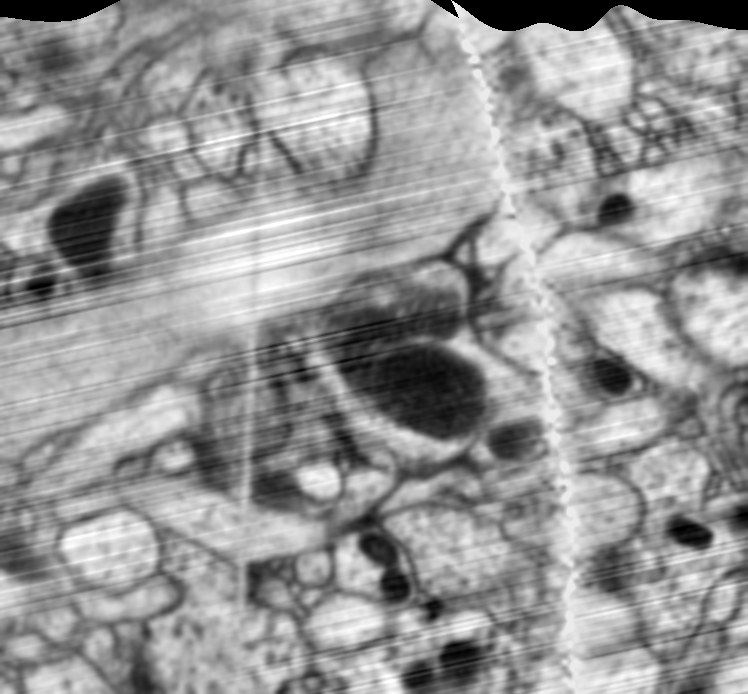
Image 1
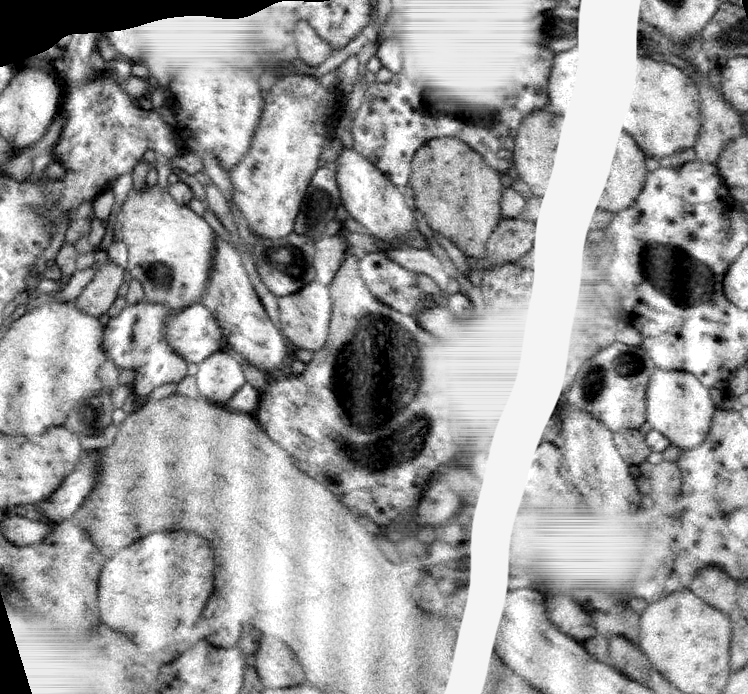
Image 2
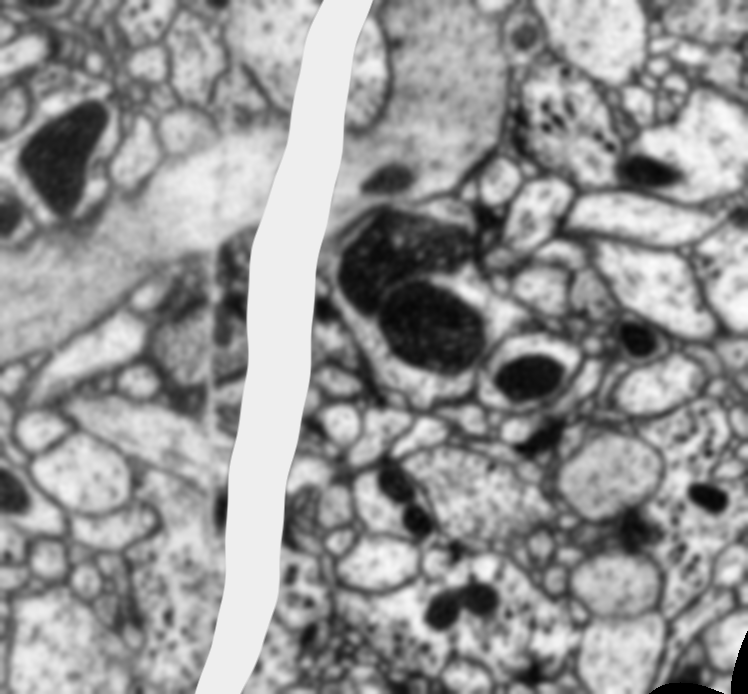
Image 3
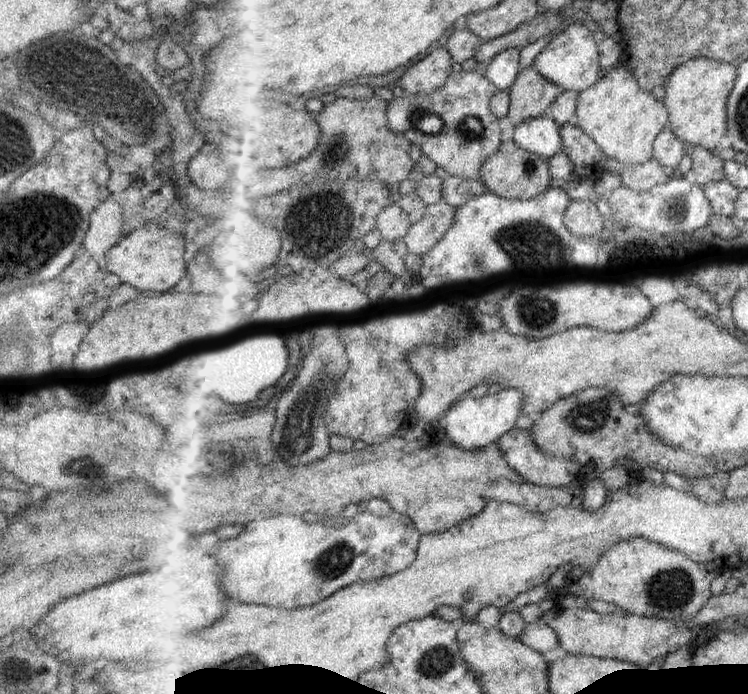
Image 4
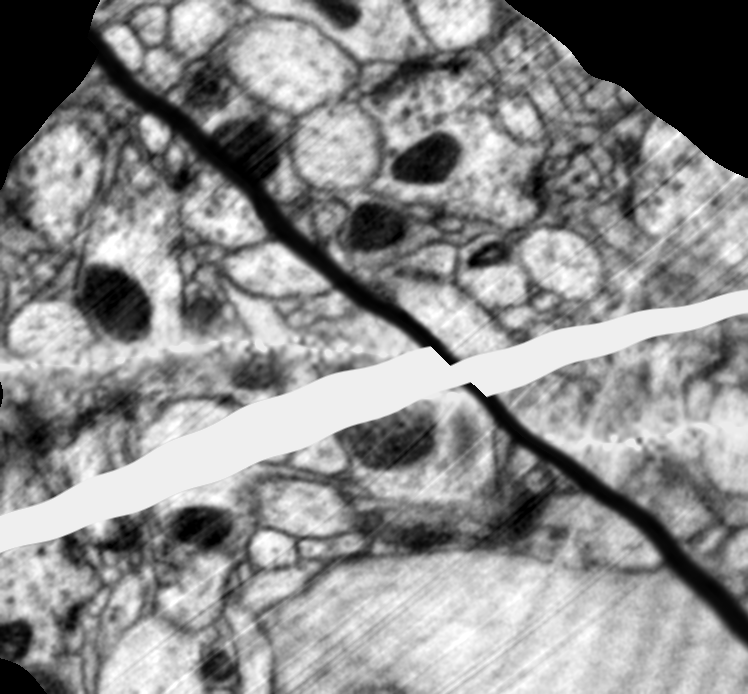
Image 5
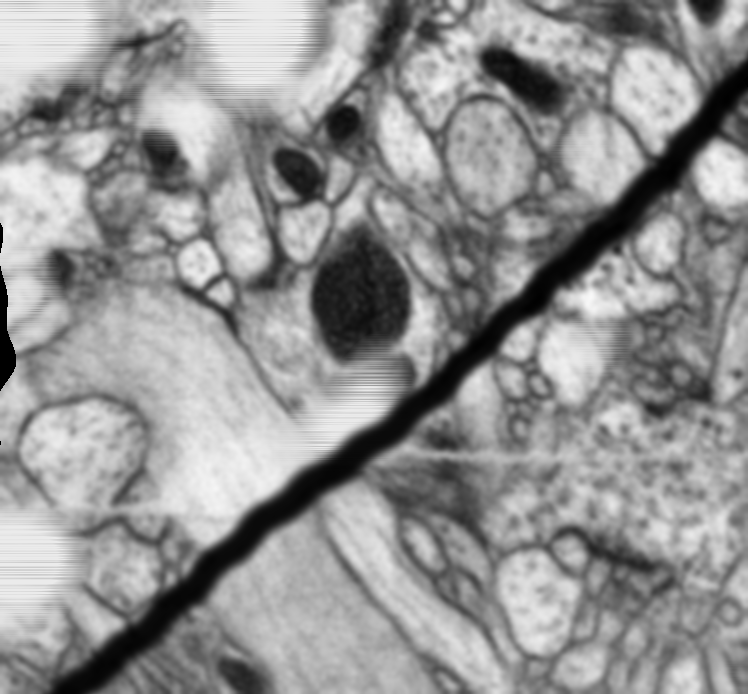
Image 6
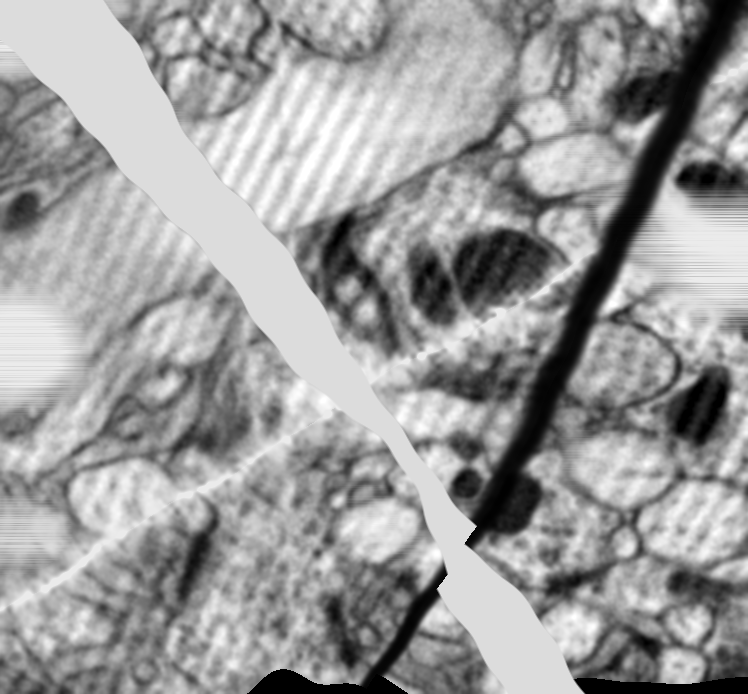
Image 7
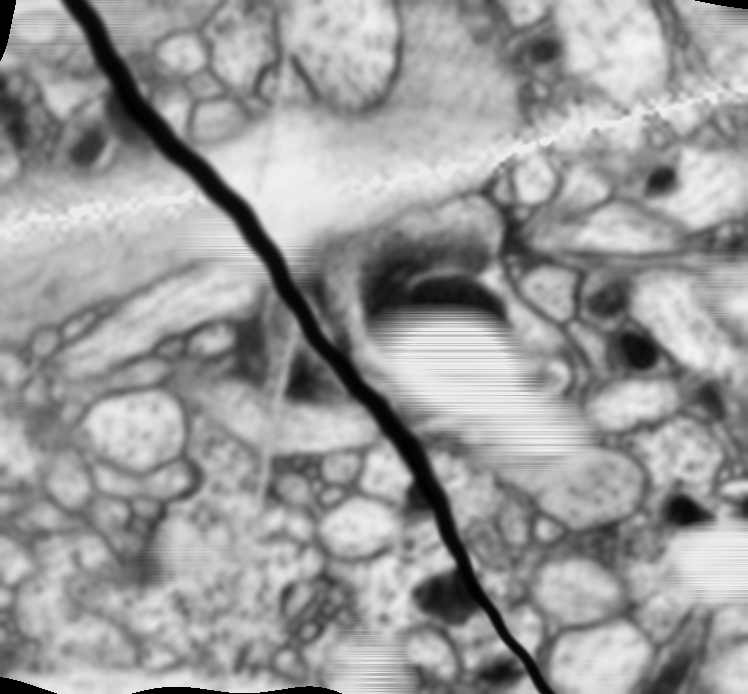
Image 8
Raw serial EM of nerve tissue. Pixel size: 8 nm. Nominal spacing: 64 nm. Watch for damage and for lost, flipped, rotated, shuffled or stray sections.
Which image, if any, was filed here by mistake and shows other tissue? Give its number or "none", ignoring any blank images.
4

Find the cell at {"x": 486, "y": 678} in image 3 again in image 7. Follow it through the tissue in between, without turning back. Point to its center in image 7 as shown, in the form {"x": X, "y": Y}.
{"x": 436, "y": 614}

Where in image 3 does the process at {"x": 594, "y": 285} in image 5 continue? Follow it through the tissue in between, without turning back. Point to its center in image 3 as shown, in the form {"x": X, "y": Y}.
{"x": 376, "y": 564}

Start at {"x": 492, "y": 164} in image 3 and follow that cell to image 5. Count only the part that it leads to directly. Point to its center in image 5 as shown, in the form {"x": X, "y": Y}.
{"x": 268, "y": 548}

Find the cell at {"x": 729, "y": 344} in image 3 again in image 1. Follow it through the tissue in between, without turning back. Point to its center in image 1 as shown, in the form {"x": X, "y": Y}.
{"x": 707, "y": 408}

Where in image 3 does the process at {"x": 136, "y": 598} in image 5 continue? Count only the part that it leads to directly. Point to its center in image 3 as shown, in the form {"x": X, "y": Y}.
{"x": 639, "y": 105}

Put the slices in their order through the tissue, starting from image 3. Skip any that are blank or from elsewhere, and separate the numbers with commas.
3, 1, 8, 2, 6, 7, 5

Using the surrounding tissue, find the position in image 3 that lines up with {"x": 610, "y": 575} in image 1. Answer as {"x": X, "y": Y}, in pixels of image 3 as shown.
{"x": 627, "y": 535}

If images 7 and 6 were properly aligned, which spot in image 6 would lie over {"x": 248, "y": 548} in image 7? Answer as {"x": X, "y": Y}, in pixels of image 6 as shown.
{"x": 601, "y": 500}

